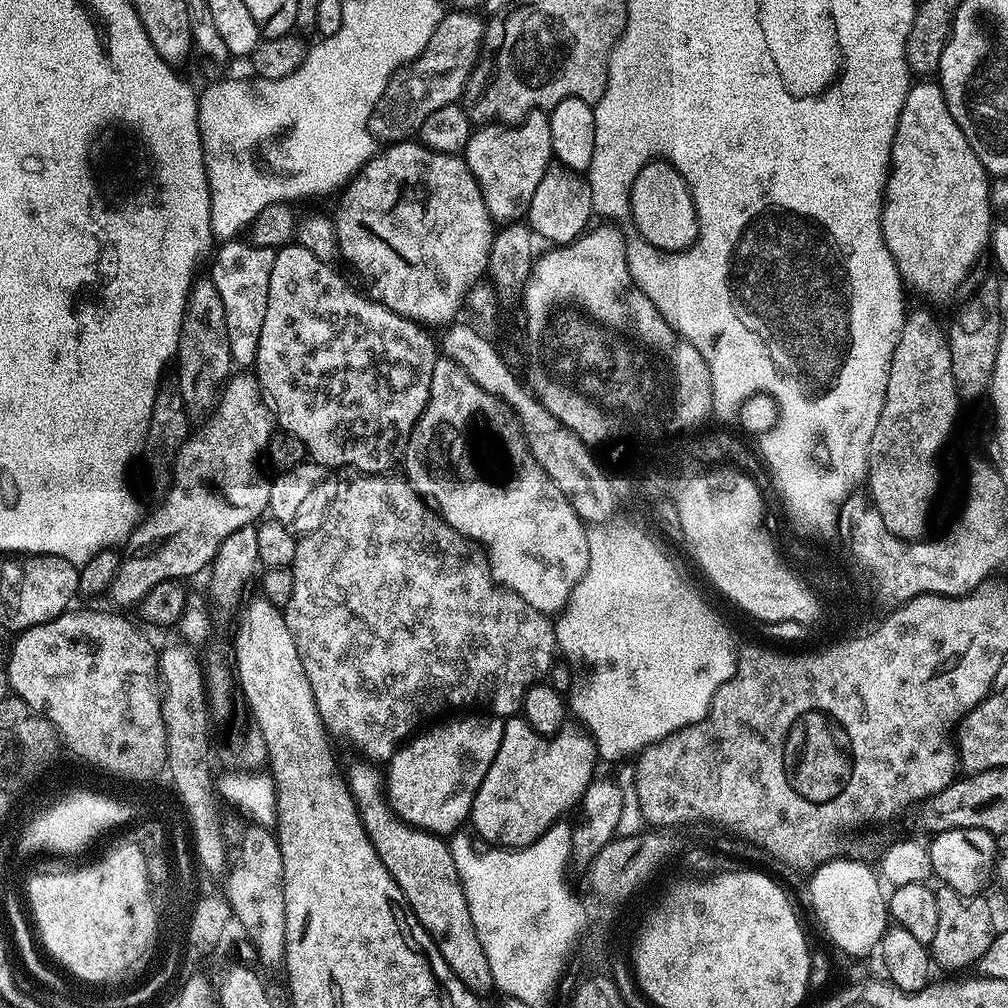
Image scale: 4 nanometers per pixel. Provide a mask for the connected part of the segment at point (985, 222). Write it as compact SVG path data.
M932 78L917 79L908 89L906 102L902 102L880 219L886 246L909 289L917 288L930 296L948 296L967 278L972 263L990 244L994 221L989 180L989 173L985 172L982 162L978 162L970 142L966 142L966 134L962 134L958 122L954 122L939 83Z

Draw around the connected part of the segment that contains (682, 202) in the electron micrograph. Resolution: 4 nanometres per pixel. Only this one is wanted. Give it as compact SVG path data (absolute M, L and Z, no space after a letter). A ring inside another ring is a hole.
M657 159L638 170L630 190L630 206L633 229L650 246L663 252L672 252L672 244L676 244L676 252L684 252L696 241L696 211L688 183L667 160Z

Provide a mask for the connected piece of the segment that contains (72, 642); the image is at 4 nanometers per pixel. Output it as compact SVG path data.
M69 610L50 622L42 622L33 628L25 628L23 632L13 639L16 641L13 642L12 653L8 656L8 666L6 666L8 686L11 691L17 692L18 695L24 696L25 700L31 701L36 710L44 708L46 718L50 722L57 722L60 728L63 728L65 735L72 739L73 747L81 749L85 754L93 755L93 759L105 762L112 769L117 769L120 772L136 777L149 776L149 773L159 767L164 768L168 763L166 726L162 722L162 710L160 709L162 688L156 677L158 672L158 652L156 648L155 650L152 649L151 642L124 617L127 615L116 615L120 616L114 616L110 612L75 612L75 610Z

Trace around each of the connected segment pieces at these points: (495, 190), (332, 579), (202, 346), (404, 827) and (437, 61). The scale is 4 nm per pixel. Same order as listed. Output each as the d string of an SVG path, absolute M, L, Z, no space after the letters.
M544 110L531 112L526 114L523 120L514 124L497 122L477 127L463 150L462 158L468 163L470 174L474 174L478 182L478 190L482 190L482 202L486 202L486 210L493 221L523 221L528 215L528 207L534 198L534 190L538 190L538 182L542 182L542 174L546 174L546 170L554 160L548 112Z
M356 474L353 477L353 480L348 480L345 484L343 481L337 487L336 497L328 508L328 515L324 517L324 525L313 532L303 533L297 539L291 567L294 574L294 594L290 594L290 602L282 610L286 626L290 626L290 634L294 634L294 646L298 646L298 658L302 658L306 678L310 678L310 690L314 690L314 702L318 706L318 714L325 729L329 733L345 736L369 761L387 762L397 748L421 727L419 724L423 720L431 721L436 718L431 716L436 716L447 708L468 710L471 709L468 708L471 704L477 704L480 707L477 709L487 710L493 716L507 718L517 715L521 711L528 688L541 683L551 673L557 659L553 621L545 613L534 610L522 598L498 587L485 561L472 557L473 549L469 541L441 520L439 515L428 516L424 509L425 501L403 475Z
M197 279L192 286L186 314L182 318L175 363L180 364L178 391L189 421L207 421L216 411L216 406L220 403L220 393L224 391L225 384L234 372L230 334L226 330L226 310L222 310L222 298L218 298L218 290L211 279Z
M360 758L357 764L349 766L346 781L362 826L378 858L382 858L382 866L386 866L394 882L398 882L412 913L428 931L442 958L446 958L446 966L454 970L454 974L471 992L491 993L494 985L490 962L486 962L486 950L482 950L482 942L478 942L478 930L474 930L474 921L470 919L470 906L466 906L466 894L448 849L449 841L435 832L426 832L404 821L388 803L385 777L381 769L379 772L376 768L379 767L375 763Z
M472 10L445 11L426 50L417 60L407 65L399 79L389 84L377 102L370 121L372 134L377 141L399 142L415 137L422 122L426 122L434 110L442 110L442 106L450 106L463 97L472 69L476 67L484 47L486 24L476 16L479 15Z

